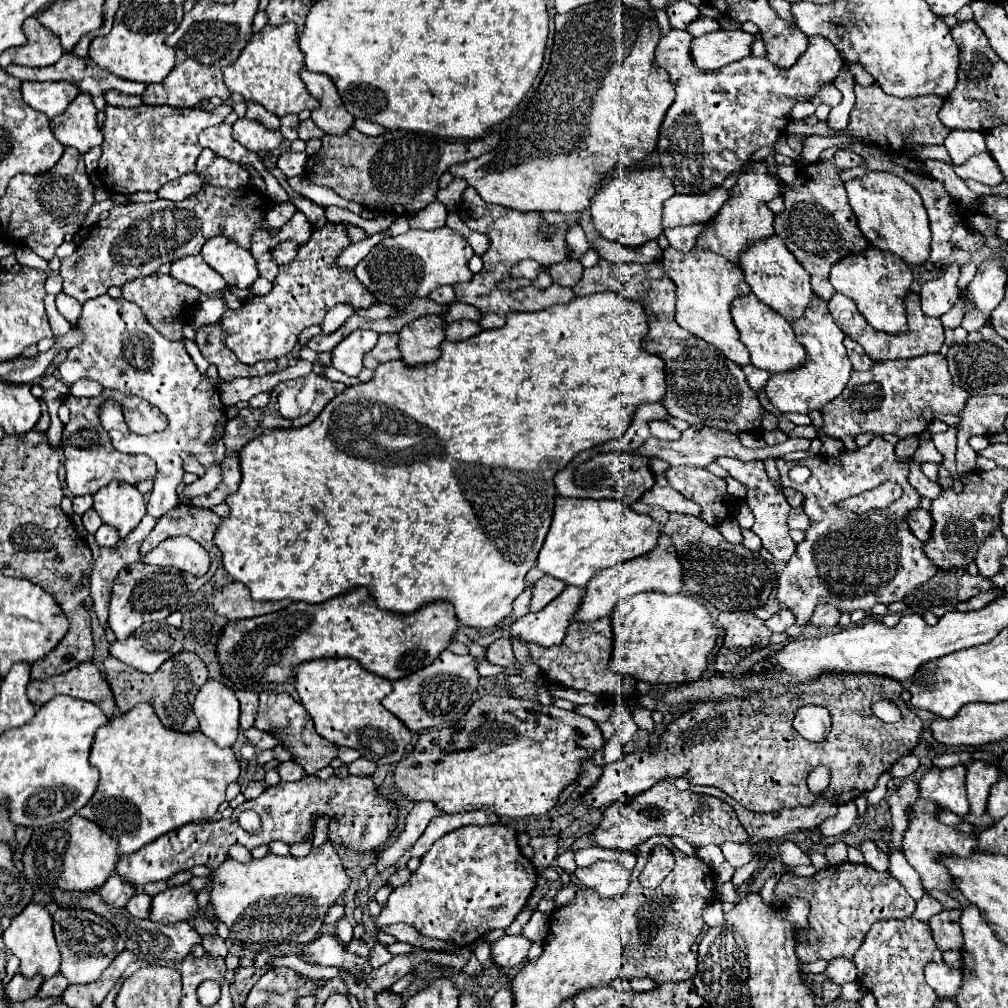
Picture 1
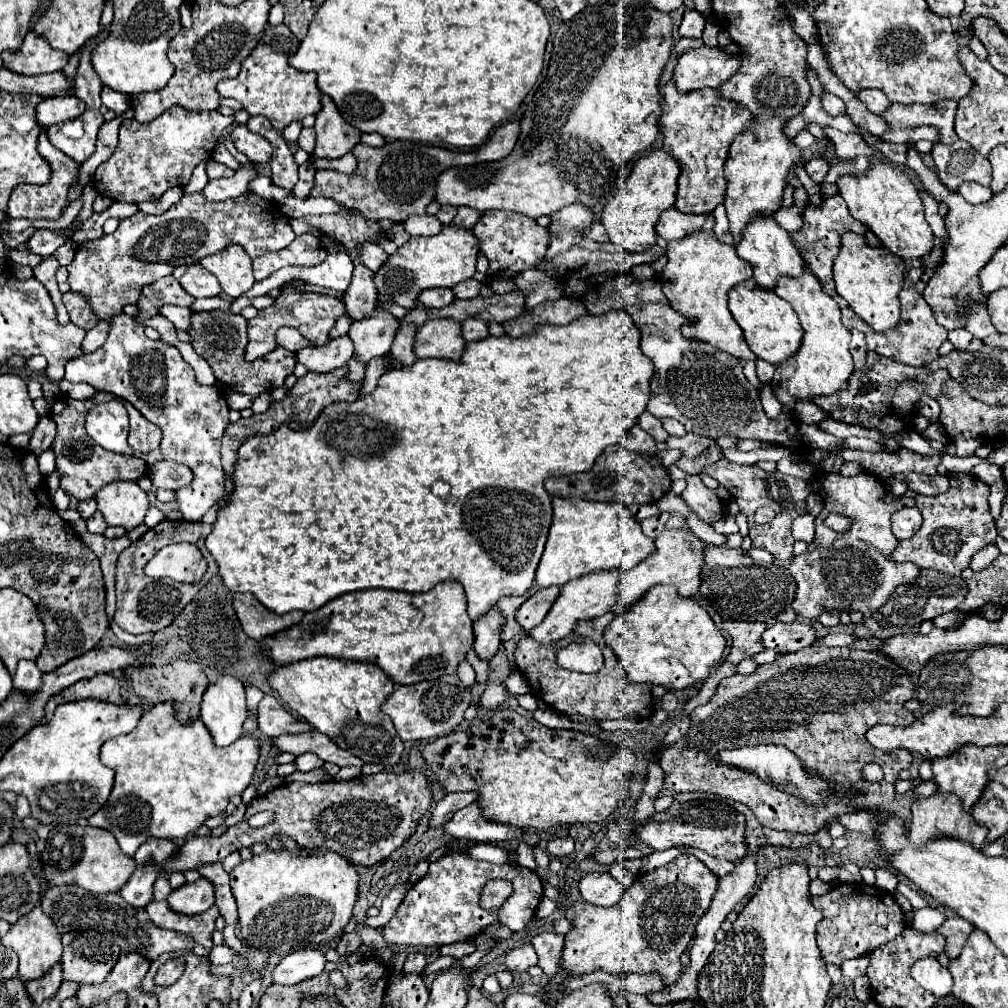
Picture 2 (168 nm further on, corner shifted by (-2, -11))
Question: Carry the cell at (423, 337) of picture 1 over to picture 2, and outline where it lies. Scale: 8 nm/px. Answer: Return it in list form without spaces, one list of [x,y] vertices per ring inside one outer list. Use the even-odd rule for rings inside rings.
[[[427,319],[415,335],[415,355],[417,359],[437,357],[457,361],[465,351],[467,341],[463,339],[461,325],[455,319]]]

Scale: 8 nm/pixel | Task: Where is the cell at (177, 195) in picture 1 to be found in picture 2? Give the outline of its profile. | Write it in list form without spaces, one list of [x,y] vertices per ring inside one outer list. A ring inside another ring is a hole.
[[[245,163],[241,165],[241,169],[235,171],[233,177],[229,179],[213,179],[207,183],[207,187],[203,189],[205,197],[209,201],[225,201],[225,199],[233,199],[239,197],[243,193],[247,193],[249,183],[257,177],[257,167],[253,163]]]

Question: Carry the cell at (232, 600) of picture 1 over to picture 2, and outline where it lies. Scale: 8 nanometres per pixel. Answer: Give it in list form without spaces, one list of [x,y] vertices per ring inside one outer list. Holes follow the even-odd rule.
[[[235,593],[233,607],[241,621],[243,631],[257,643],[261,643],[265,637],[271,637],[279,631],[285,631],[297,625],[305,615],[303,611],[289,611],[285,615],[277,615],[267,607],[263,607],[255,599],[255,595],[249,595],[249,593]]]

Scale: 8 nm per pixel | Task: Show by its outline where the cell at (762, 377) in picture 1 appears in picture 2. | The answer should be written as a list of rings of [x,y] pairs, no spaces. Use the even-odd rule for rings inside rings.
[[[757,359],[755,365],[757,365],[757,377],[759,377],[759,381],[761,381],[761,383],[771,383],[775,367],[773,367],[771,363],[765,363],[763,359]]]

